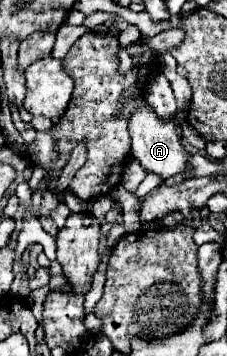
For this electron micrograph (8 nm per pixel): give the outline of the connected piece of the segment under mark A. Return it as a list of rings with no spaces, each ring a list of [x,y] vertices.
[[[140,106],[130,114],[128,130],[132,136],[132,156],[146,168],[146,172],[156,172],[166,180],[178,172],[188,170],[188,152],[180,144],[174,120],[162,120],[154,108]]]

